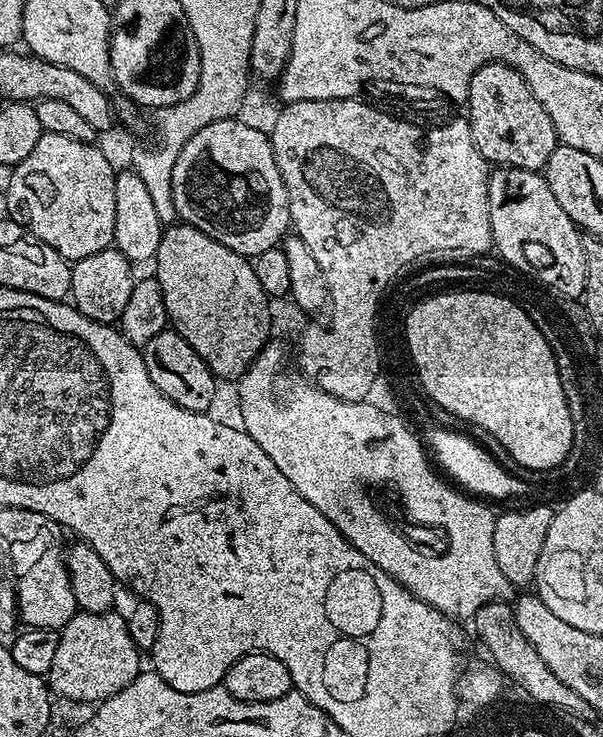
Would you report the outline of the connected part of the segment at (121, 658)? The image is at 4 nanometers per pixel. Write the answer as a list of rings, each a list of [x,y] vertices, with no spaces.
[[[116,610],[102,614],[77,611],[70,622],[59,629],[58,650],[46,677],[49,689],[57,697],[60,695],[64,700],[96,706],[118,694],[118,690],[130,686],[130,682],[140,675],[142,653],[134,646],[134,638],[130,638],[127,619],[118,613]]]

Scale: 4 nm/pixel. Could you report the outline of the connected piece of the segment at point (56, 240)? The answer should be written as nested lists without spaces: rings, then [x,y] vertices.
[[[45,132],[42,138],[38,138],[38,146],[34,146],[34,150],[30,150],[30,154],[26,158],[22,158],[22,162],[15,165],[11,172],[12,177],[8,180],[8,193],[4,196],[5,202],[8,203],[7,215],[11,220],[18,222],[29,232],[34,233],[39,240],[46,242],[46,246],[54,246],[54,250],[58,250],[58,254],[62,254],[64,260],[75,262],[82,258],[90,258],[90,254],[98,254],[102,250],[113,247],[115,178],[118,172],[111,168],[110,163],[106,162],[101,150],[97,148],[95,143],[83,144],[74,138],[66,138],[62,134]]]

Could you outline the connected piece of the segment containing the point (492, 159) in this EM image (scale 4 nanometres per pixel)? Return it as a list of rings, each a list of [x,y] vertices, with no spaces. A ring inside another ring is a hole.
[[[484,64],[470,78],[468,83],[468,103],[466,105],[468,128],[474,138],[474,146],[483,154],[484,159],[492,166],[507,166],[509,168],[525,168],[531,172],[540,172],[547,160],[553,154],[558,141],[554,122],[550,122],[550,114],[542,110],[542,102],[534,98],[530,86],[510,67],[509,64]]]

